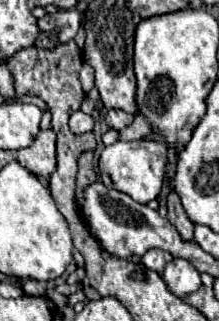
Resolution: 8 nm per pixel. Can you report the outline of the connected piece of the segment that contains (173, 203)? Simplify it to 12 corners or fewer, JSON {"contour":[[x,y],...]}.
{"contour":[[167,171],[167,219],[183,239],[193,241],[193,223],[173,191],[173,171]]}

